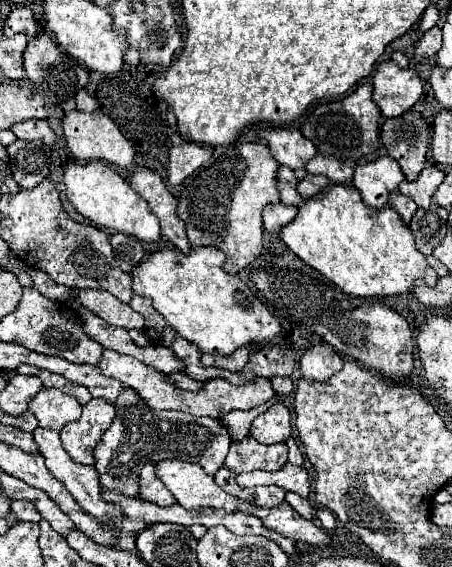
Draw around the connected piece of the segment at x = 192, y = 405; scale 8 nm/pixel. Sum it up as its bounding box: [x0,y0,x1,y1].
[99,351,275,419]

